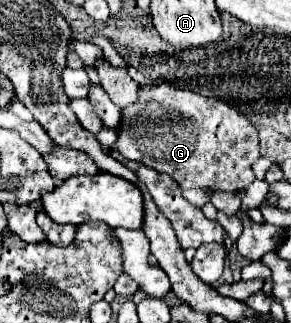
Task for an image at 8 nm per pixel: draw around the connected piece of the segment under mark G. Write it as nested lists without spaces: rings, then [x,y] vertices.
[[[168,84],[158,86],[144,86],[140,88],[140,108],[124,110],[122,128],[118,132],[116,146],[122,156],[154,168],[162,174],[172,176],[182,190],[188,188],[202,188],[202,190],[224,190],[224,192],[240,192],[254,182],[252,164],[260,158],[260,138],[258,130],[248,118],[230,106],[226,100],[218,98],[204,98],[190,90],[182,90]]]

